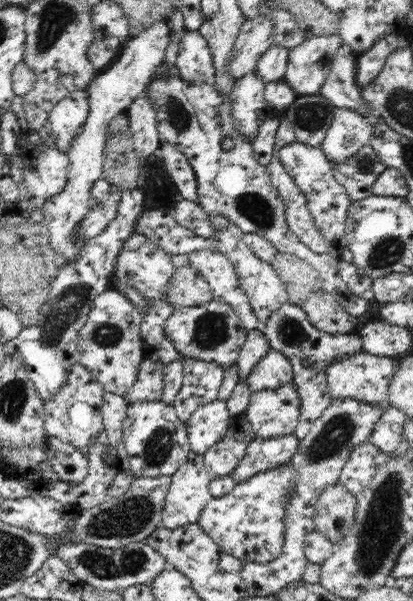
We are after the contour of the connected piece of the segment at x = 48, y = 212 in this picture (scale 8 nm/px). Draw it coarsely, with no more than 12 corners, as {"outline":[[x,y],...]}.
{"outline":[[166,19],[129,38],[86,88],[67,184],[43,204],[49,247],[77,262],[109,123],[163,65]]}

